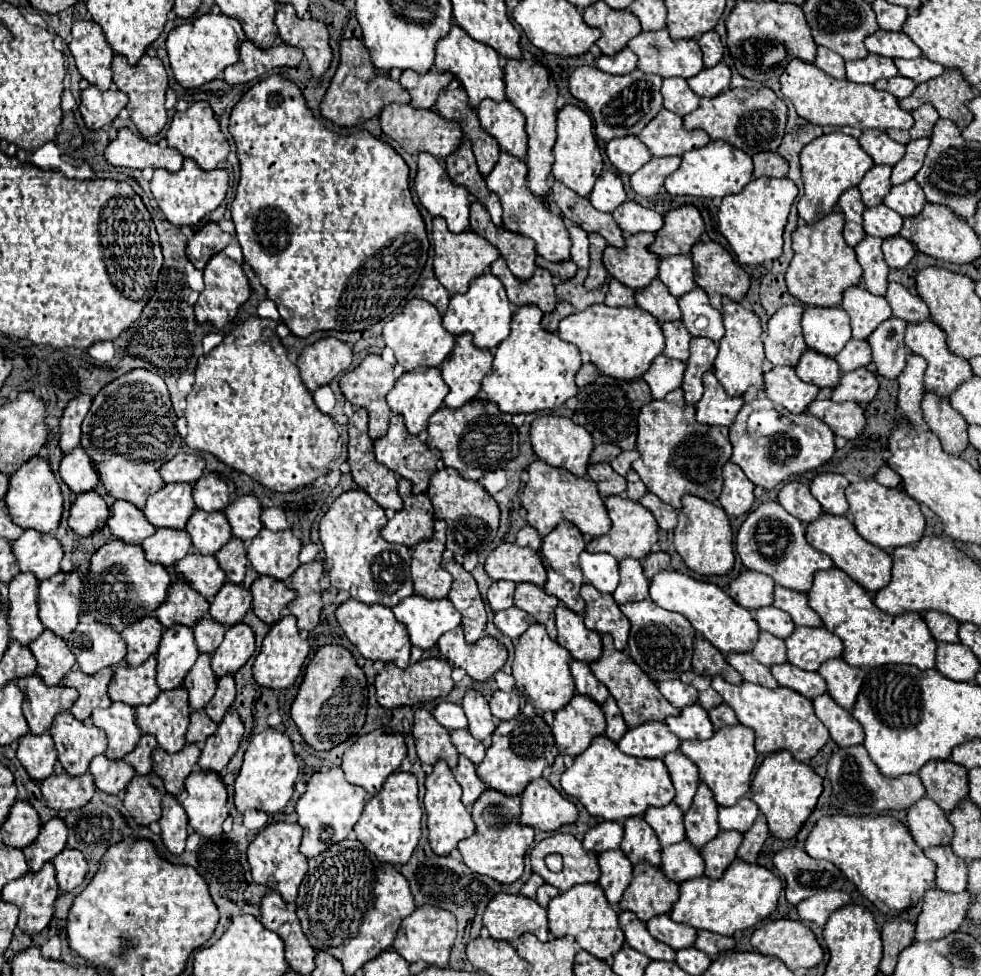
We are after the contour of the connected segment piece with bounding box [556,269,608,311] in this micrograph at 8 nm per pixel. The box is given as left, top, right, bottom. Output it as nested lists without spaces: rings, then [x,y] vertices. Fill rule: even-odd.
[[[578,269],[576,277],[566,281],[566,283],[558,283],[556,285],[556,297],[560,301],[568,301],[572,303],[572,307],[576,311],[584,311],[586,307],[590,305],[596,305],[596,303],[604,303],[604,297],[606,297],[606,291],[608,291],[608,285],[604,283],[602,289],[596,289],[596,291],[586,291],[584,289],[584,279],[586,279],[588,271],[586,269]]]

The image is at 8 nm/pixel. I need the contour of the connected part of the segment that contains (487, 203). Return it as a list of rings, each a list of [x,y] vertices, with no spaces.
[[[468,139],[462,141],[456,155],[446,159],[446,173],[454,185],[466,187],[476,197],[476,201],[480,201],[486,207],[494,225],[502,225],[502,209],[498,205],[500,201],[496,199],[496,195],[492,195],[492,191],[484,187],[484,177],[476,167],[476,159],[472,155]]]

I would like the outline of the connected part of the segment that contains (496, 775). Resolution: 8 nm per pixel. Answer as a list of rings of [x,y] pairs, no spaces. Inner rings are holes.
[[[518,715],[508,723],[500,723],[492,735],[492,747],[486,749],[484,761],[476,767],[478,777],[490,787],[504,795],[522,795],[526,785],[538,777],[542,771],[554,763],[556,745],[552,737],[552,729],[544,723],[540,715],[526,717]]]

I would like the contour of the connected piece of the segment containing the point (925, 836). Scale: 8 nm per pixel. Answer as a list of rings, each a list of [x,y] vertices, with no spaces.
[[[928,797],[920,799],[920,803],[908,809],[906,825],[920,849],[928,849],[934,845],[950,845],[952,825],[946,817],[948,815],[940,811],[940,807],[936,807],[936,803],[932,803]]]

